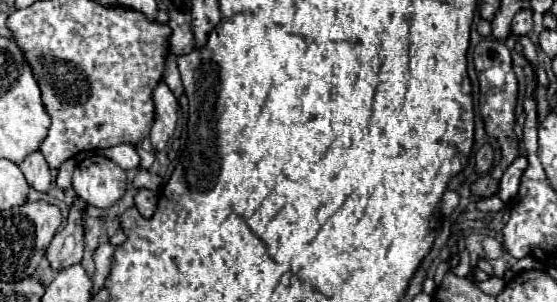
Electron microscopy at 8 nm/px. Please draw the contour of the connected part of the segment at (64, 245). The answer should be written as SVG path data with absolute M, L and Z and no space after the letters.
M75 202L69 216L67 216L67 226L55 234L45 256L47 256L49 266L53 270L63 270L67 266L81 262L83 250L85 250L83 226L81 226L79 204Z

